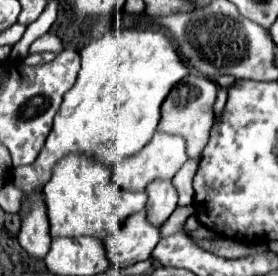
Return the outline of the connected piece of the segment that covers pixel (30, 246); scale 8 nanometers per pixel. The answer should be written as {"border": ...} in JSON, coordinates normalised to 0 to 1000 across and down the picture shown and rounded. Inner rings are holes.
{"border":[[[115,703],[115,761],[101,783],[86,783],[79,797],[79,833],[65,873],[79,899],[115,935],[158,935],[180,906],[180,812],[173,812],[173,783],[165,783],[165,746],[144,703]]]}

